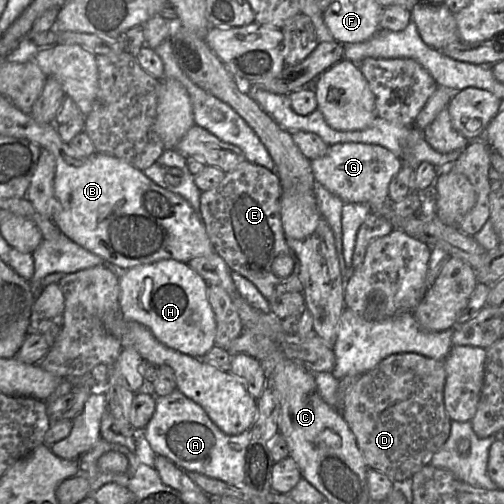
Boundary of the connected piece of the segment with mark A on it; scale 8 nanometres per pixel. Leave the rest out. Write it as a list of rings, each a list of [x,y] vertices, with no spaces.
[[[177,388],[169,395],[156,397],[155,412],[143,429],[143,436],[155,455],[166,457],[185,472],[200,473],[230,485],[243,483],[251,430],[239,435],[224,433],[199,404],[186,397]]]

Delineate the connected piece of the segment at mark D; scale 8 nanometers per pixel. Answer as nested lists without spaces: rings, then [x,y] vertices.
[[[412,352],[392,354],[357,377],[343,398],[341,413],[369,468],[398,483],[430,464],[451,428],[444,405],[445,379],[445,360]]]

